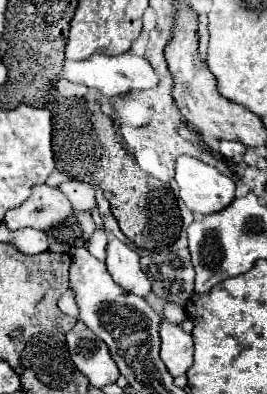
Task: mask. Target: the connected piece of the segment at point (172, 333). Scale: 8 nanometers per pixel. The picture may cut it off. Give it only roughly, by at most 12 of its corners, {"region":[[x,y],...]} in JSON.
{"region":[[160,324],[160,358],[172,376],[192,366],[192,336]]}

